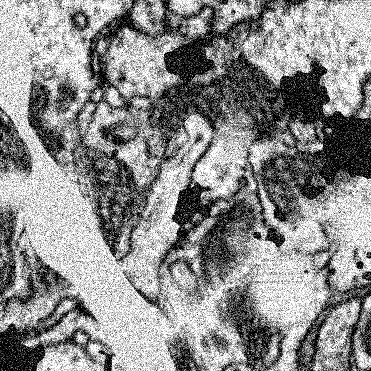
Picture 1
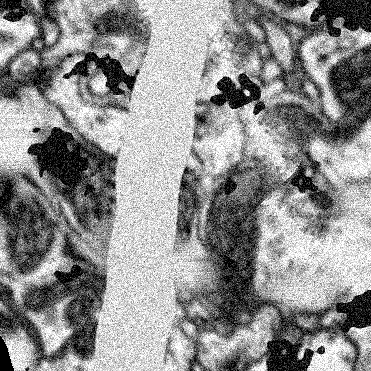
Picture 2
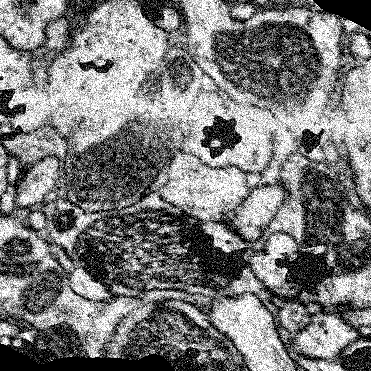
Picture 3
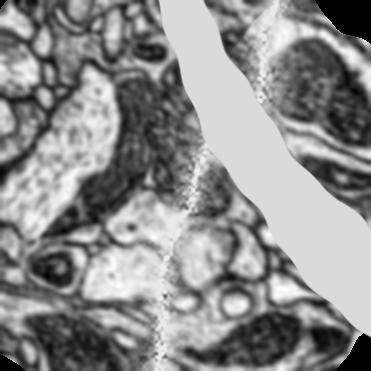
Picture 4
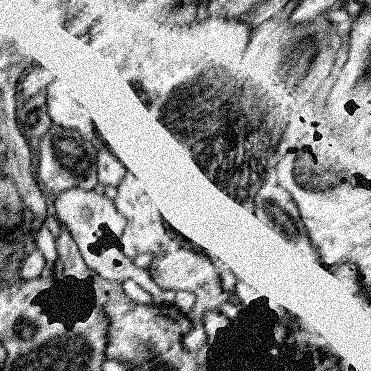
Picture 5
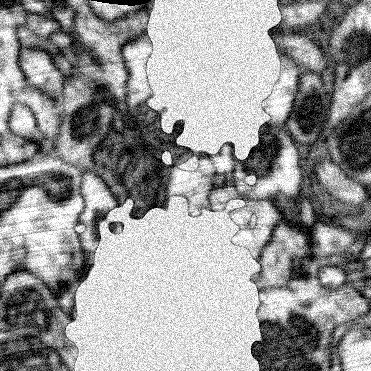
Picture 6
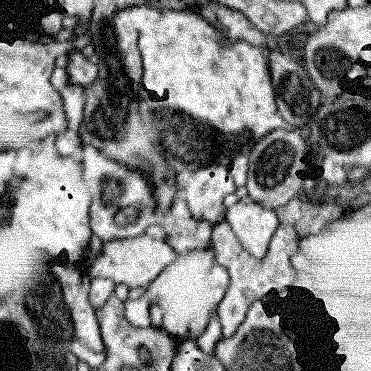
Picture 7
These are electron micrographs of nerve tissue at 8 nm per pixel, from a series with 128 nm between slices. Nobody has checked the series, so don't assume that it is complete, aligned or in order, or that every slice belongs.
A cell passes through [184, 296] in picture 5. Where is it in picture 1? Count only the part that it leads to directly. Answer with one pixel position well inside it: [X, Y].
[163, 222]

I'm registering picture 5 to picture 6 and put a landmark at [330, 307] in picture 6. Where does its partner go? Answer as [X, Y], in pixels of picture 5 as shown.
[14, 309]

